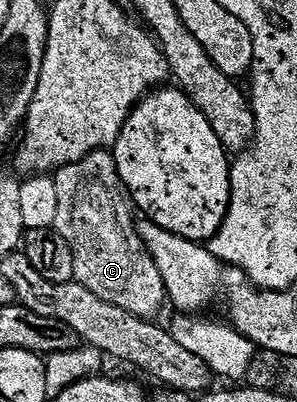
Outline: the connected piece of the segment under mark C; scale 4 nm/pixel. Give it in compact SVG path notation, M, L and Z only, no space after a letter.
M109 150L91 152L82 162L67 164L62 170L56 171L55 181L59 192L59 212L55 215L55 229L59 236L63 236L63 240L67 240L67 244L71 244L77 283L87 288L87 292L95 292L99 300L115 304L115 308L123 308L123 312L131 312L131 316L146 320L156 319L156 314L167 306L163 276L159 276L155 260L137 235L139 218L135 213L133 198L119 176L119 168L112 153Z

